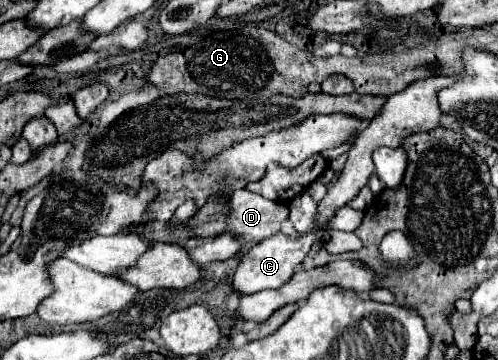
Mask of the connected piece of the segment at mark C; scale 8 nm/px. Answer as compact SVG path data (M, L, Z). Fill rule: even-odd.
M281 231L267 237L267 239L263 239L261 243L253 245L241 257L241 263L239 263L237 273L233 277L233 289L237 293L251 295L251 293L263 291L263 289L281 287L285 281L291 279L291 275L295 273L295 267L303 263L303 259L307 257L311 245L317 243L319 239L321 239L321 233L305 233L305 235L299 235L297 239L291 239L287 233L281 233Z

